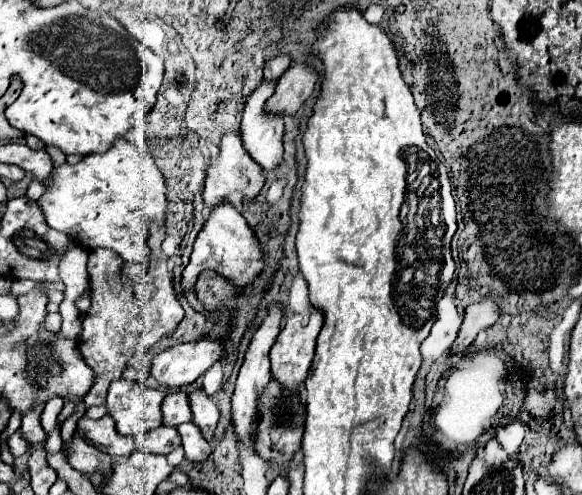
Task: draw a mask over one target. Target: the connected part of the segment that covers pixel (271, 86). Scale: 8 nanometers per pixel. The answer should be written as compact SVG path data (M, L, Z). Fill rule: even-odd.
M265 83L247 97L243 121L241 121L241 137L249 155L269 171L281 163L283 157L283 115L265 115L265 99L273 95L277 83Z

